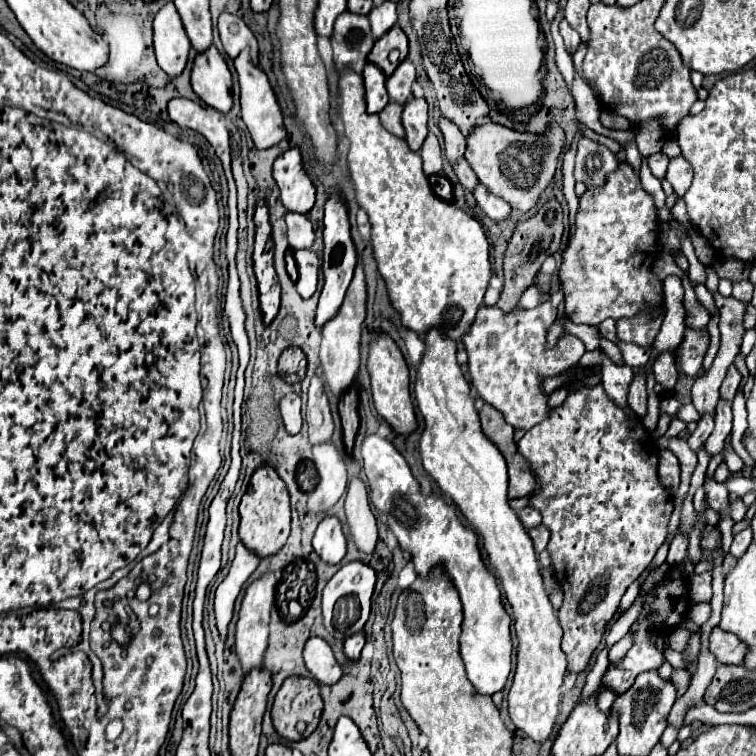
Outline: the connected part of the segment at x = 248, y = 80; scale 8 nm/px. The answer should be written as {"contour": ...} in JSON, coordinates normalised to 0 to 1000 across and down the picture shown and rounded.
{"contour":[[[321,69],[311,77],[311,93],[313,93],[313,101],[316,101],[316,116],[319,116],[319,156],[321,156],[327,172],[329,172],[335,188],[337,188],[337,196],[351,198],[351,196],[369,190],[380,180],[380,175],[377,175],[377,167],[374,167],[374,153],[372,153],[372,146],[369,146],[366,130],[364,130],[364,124],[356,114],[351,95],[343,87],[335,87],[329,82],[327,69]]]}

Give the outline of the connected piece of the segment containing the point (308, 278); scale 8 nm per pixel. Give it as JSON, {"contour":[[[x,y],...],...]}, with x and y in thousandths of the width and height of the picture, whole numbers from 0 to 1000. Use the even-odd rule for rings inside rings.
{"contour":[[[396,331],[390,333],[390,344],[396,352],[396,370],[393,370],[393,386],[398,394],[411,394],[419,381],[419,362],[422,362],[422,341],[411,331]]]}

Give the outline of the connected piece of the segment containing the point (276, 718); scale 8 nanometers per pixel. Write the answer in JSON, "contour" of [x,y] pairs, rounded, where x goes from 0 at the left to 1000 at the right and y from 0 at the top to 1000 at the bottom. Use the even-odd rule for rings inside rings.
{"contour":[[[382,894],[364,921],[358,952],[369,974],[385,981],[396,981],[419,963],[425,942],[427,926],[422,921],[422,905],[414,897]],[[396,952],[406,955],[409,960],[409,966],[403,966],[401,971],[390,966],[390,958]]]}

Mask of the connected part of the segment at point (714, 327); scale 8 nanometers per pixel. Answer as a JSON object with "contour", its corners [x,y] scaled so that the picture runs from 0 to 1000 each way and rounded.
{"contour":[[[948,410],[947,414],[943,418],[940,418],[940,422],[937,429],[937,439],[939,442],[939,456],[930,478],[930,488],[933,491],[937,491],[939,488],[952,458],[952,439],[950,434],[951,422],[952,414]]]}

